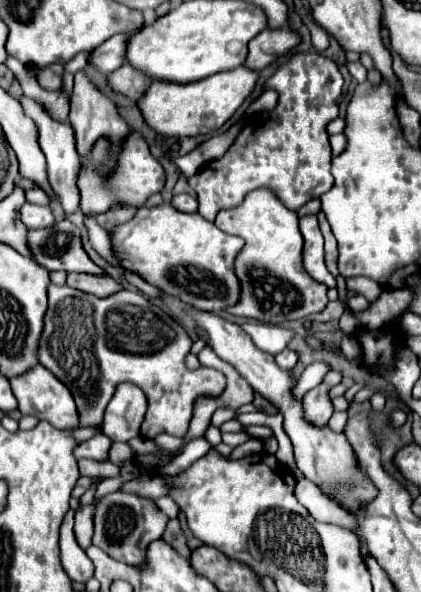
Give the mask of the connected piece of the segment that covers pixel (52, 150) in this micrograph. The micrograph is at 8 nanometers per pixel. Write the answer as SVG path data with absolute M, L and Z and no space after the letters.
M20 97L22 109L24 113L36 123L38 127L38 145L48 161L48 181L54 189L54 193L58 195L62 207L66 213L74 213L78 209L78 199L80 193L76 193L76 173L80 169L80 161L78 161L78 151L76 151L76 139L74 139L74 129L70 123L60 123L56 119L50 117L50 113L44 109L44 105L36 99L30 97Z

